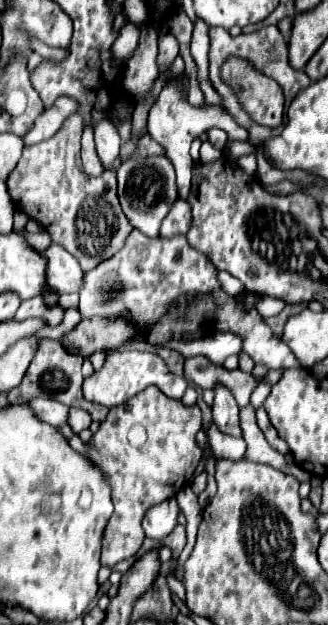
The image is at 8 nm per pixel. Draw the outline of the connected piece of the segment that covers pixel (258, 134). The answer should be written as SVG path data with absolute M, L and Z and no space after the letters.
M267 26L267 28L261 28L259 32L253 32L253 34L239 34L239 36L231 36L229 30L225 28L209 28L209 38L211 38L211 48L209 48L209 78L211 78L211 84L213 88L219 92L221 100L223 100L223 108L235 118L235 122L243 128L247 128L249 132L249 142L253 142L255 146L263 146L265 140L269 140L271 136L279 134L283 130L283 126L279 128L265 128L265 126L257 126L251 122L251 118L245 114L245 110L239 106L239 102L235 100L235 94L229 86L223 84L223 80L219 78L219 66L223 64L223 60L229 56L229 54L235 54L235 56L241 56L241 58L247 58L255 64L255 68L267 76L271 76L281 88L283 88L283 94L285 94L285 106L291 104L291 100L311 84L311 80L307 78L305 72L297 72L289 66L287 62L287 42L285 38L281 36L279 28L277 26Z

